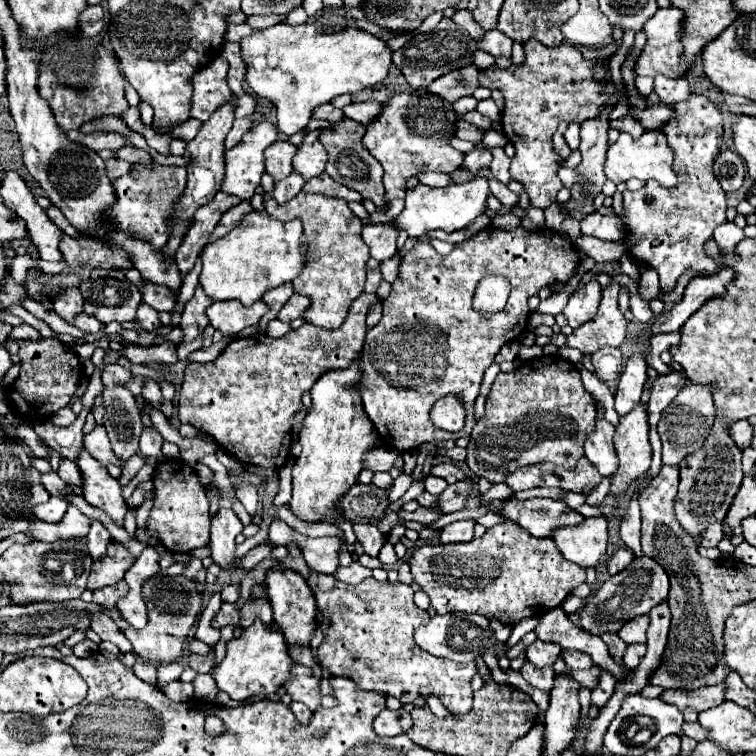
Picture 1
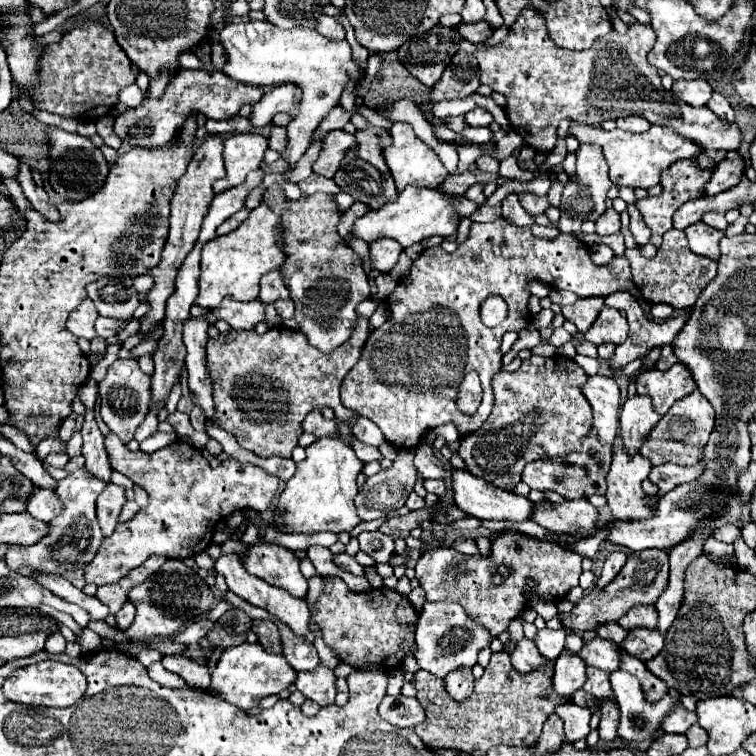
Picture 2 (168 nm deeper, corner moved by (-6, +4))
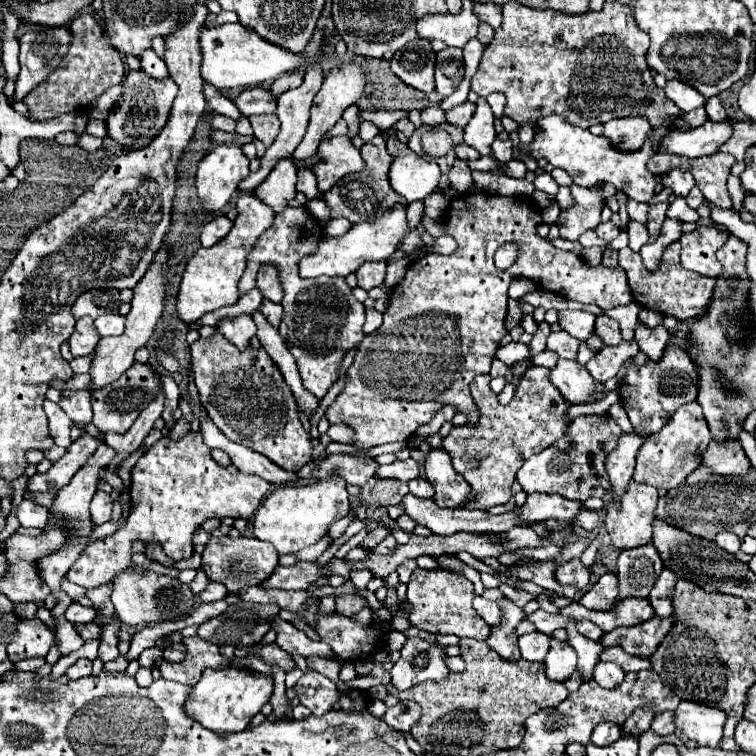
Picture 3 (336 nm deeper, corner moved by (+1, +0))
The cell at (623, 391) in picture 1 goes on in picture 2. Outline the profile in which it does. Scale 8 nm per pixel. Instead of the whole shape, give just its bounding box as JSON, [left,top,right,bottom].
[620,395,662,455]

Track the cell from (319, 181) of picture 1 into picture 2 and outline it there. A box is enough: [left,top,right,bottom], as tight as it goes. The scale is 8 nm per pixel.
[298,173,338,195]

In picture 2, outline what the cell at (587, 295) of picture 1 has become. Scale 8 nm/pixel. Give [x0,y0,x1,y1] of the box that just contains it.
[562,297,604,333]

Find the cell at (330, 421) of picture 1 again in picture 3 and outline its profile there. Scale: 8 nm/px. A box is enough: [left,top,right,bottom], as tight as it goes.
[253,477,349,553]

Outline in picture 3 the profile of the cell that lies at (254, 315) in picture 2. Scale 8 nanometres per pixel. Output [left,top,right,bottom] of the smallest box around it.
[217,315,255,349]

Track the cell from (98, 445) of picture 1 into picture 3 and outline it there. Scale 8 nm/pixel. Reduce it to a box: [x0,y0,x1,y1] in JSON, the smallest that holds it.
[67,431,271,589]

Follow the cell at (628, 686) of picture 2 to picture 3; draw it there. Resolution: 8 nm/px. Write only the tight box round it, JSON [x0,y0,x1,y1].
[593,663,625,689]

